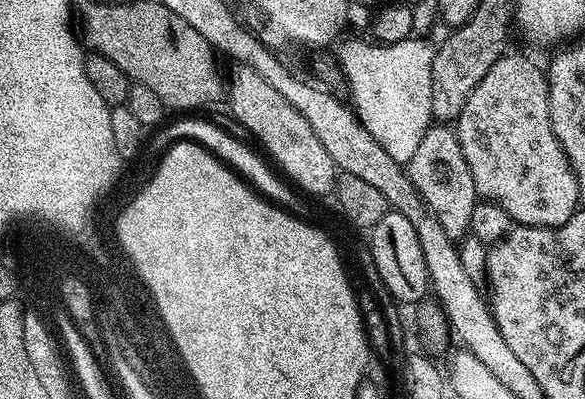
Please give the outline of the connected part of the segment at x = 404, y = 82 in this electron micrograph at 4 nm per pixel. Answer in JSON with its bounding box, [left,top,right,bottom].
[338,36,436,164]

